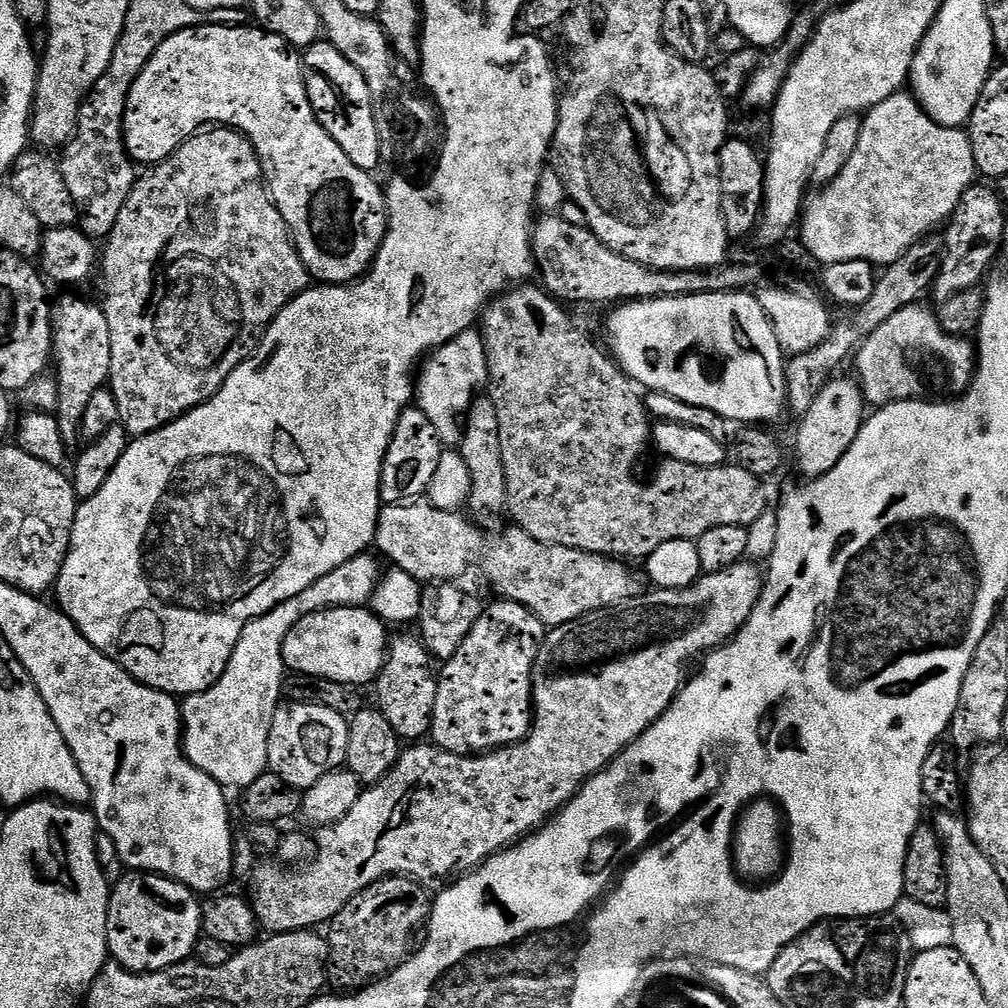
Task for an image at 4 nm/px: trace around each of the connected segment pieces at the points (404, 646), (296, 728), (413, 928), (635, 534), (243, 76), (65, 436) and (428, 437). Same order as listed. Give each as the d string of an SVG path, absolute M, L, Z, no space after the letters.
M413 634L413 636L393 635L388 645L382 670L374 681L377 700L375 700L375 703L378 705L380 712L386 714L386 722L390 722L390 726L394 726L394 734L398 734L401 741L420 742L431 733L434 698L438 698L439 685L437 665L434 663L434 657L424 644L423 639L416 634Z
M281 703L274 714L268 739L268 768L284 784L303 790L336 768L345 767L348 749L348 720L324 704Z
M388 876L384 880L366 886L330 922L332 933L327 933L328 941L328 984L336 990L359 990L370 984L376 983L378 978L383 978L393 972L399 964L403 964L413 951L412 939L416 931L423 929L432 915L433 897L428 897L429 889L421 881L412 879L411 876Z
M532 286L513 287L499 298L493 299L482 313L482 335L488 351L488 379L490 389L492 388L490 398L498 410L498 434L502 438L502 462L506 470L506 512L516 519L513 520L515 527L526 530L526 534L530 534L530 538L538 542L558 547L572 547L574 550L611 558L647 558L654 554L654 550L658 550L658 546L666 542L695 541L702 534L706 534L706 530L714 530L718 526L742 526L747 529L761 518L764 512L769 511L768 492L764 489L765 481L750 474L750 470L740 467L735 462L725 462L718 466L690 466L686 462L664 460L656 472L656 477L649 484L639 484L636 481L636 463L639 462L640 455L650 448L650 415L644 406L644 396L632 379L620 369L615 359L607 351L600 352L599 346L568 317L569 309L561 301L549 296L543 287L528 287Z
M195 24L193 28L187 28L166 38L166 42L162 42L162 46L158 46L158 50L154 50L150 62L146 62L146 66L142 70L142 74L138 74L134 86L130 86L130 98L126 104L126 114L124 115L124 145L128 151L128 157L140 166L160 164L166 158L174 155L184 145L185 140L196 135L205 126L235 128L237 132L248 137L248 141L252 143L258 154L261 166L264 167L266 187L276 204L276 209L280 211L282 218L286 218L286 226L292 232L292 241L296 244L298 254L304 265L308 267L308 275L313 281L320 284L349 285L353 280L359 280L371 268L384 241L384 235L388 232L388 202L385 189L381 185L380 188L376 185L375 179L377 177L373 173L363 172L358 166L354 166L354 162L350 162L350 158L346 158L342 146L338 146L338 142L334 142L332 135L318 122L304 85L304 66L301 53L288 44L286 38L278 38L278 34L270 34L259 26L231 28L225 24Z
M64 296L54 308L52 321L52 350L54 353L54 375L58 382L58 410L54 414L58 426L62 430L62 442L70 450L81 447L82 418L86 414L86 406L90 398L99 388L105 387L110 380L110 322L106 322L106 314L99 303L92 300L83 300L80 296Z
M419 406L408 407L394 430L394 438L388 447L384 459L384 469L380 479L380 498L384 504L403 504L423 497L430 486L430 478L434 478L434 470L438 470L438 458L442 445L438 438L438 430L434 430L434 422L426 418Z

